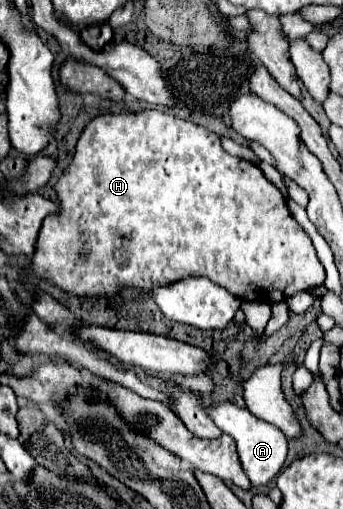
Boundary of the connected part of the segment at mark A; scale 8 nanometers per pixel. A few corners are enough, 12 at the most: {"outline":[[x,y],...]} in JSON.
{"outline":[[203,402],[255,488],[283,470],[287,438],[231,402]]}

